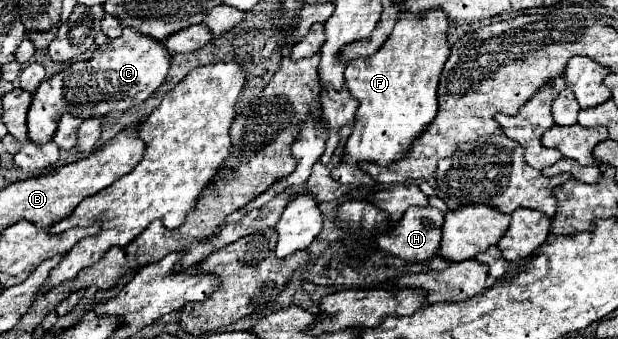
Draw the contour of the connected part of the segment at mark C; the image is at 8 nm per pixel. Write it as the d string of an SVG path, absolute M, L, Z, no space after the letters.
M123 29L123 35L119 39L111 39L99 45L93 51L91 59L73 61L69 69L41 81L33 93L33 101L27 113L29 139L37 143L51 141L57 129L57 121L63 113L71 113L83 119L103 119L109 113L125 113L137 103L147 101L159 89L159 81L165 81L169 59L171 55L159 41L145 37L135 29Z

